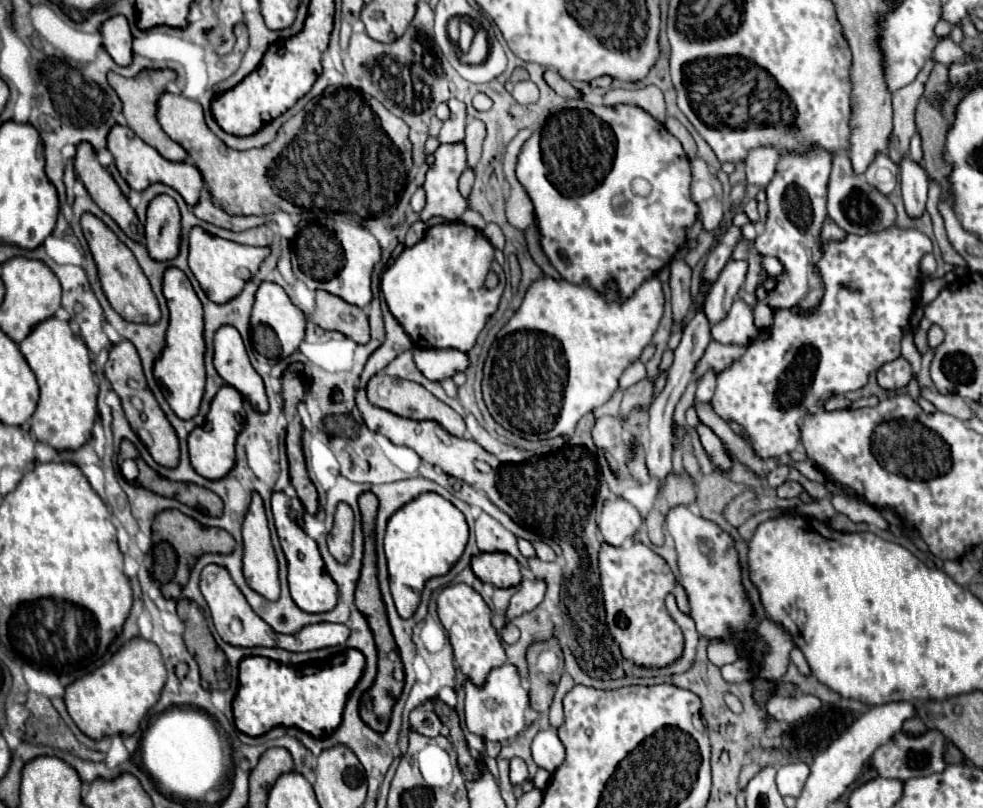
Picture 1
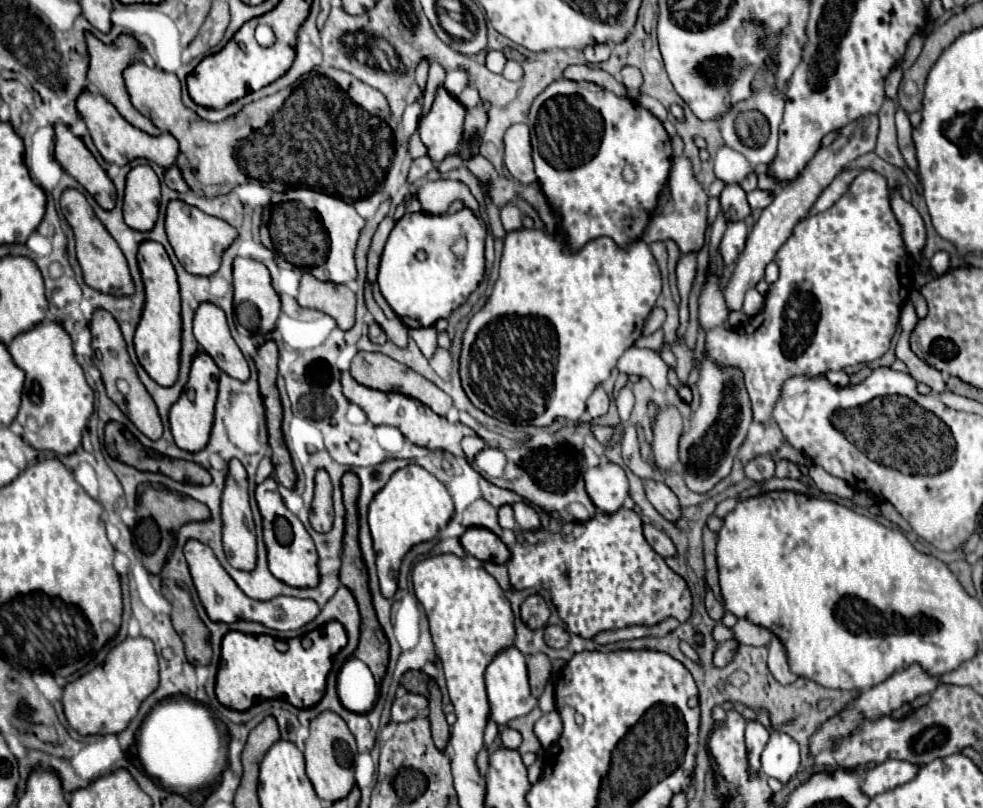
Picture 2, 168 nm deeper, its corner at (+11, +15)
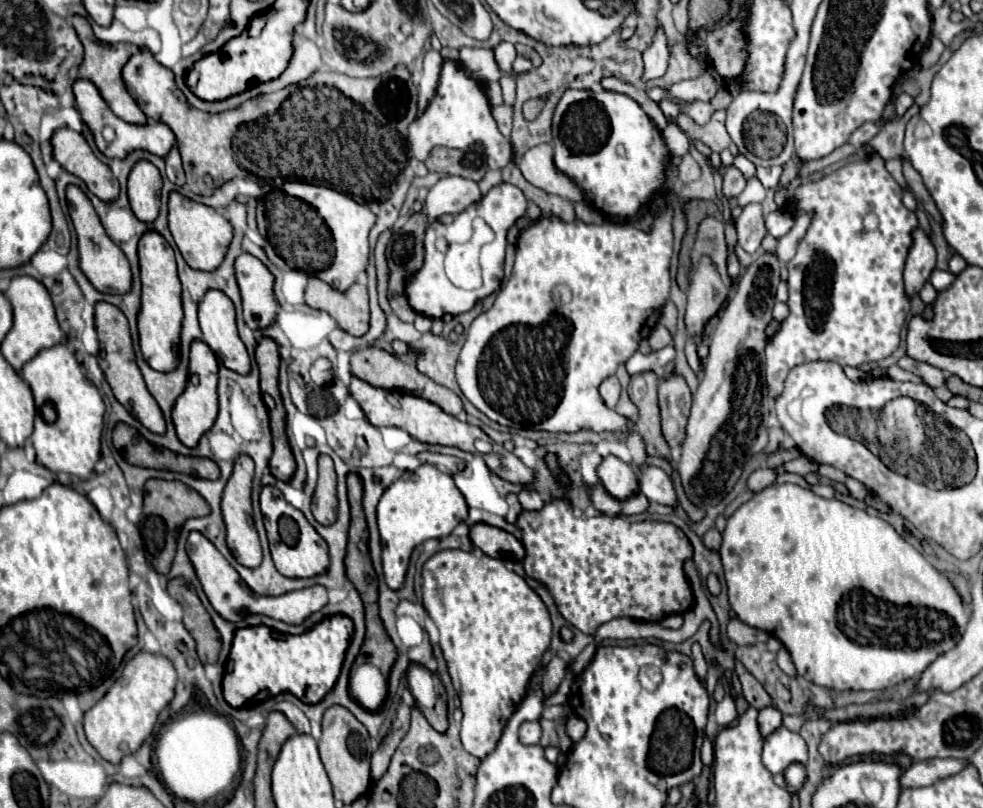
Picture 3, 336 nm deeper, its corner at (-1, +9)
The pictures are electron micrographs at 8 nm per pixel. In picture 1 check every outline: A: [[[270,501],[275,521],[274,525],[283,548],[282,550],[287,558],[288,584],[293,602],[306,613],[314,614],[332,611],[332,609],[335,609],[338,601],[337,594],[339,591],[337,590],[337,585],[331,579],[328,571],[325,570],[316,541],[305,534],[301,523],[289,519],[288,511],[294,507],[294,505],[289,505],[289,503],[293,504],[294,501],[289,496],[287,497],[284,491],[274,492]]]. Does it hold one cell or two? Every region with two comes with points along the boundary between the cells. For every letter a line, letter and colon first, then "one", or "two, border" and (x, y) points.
A: one

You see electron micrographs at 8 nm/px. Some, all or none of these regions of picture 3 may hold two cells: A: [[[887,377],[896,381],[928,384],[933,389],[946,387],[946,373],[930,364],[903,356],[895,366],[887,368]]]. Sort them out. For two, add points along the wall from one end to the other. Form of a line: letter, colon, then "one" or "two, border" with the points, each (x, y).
A: two, border (897, 365), (911, 371), (923, 382)

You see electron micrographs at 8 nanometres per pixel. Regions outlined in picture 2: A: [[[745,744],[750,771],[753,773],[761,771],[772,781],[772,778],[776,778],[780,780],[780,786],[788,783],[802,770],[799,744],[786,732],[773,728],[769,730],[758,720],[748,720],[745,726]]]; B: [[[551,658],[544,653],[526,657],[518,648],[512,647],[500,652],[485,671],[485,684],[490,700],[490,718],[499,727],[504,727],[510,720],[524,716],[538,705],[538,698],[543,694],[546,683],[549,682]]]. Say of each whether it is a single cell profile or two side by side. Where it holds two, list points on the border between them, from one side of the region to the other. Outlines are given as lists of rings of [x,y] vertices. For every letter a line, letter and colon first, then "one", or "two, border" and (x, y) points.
A: two, border (770, 730), (767, 741), (759, 756), (761, 770)
B: two, border (527, 657), (525, 662), (528, 685), (530, 691), (537, 698)

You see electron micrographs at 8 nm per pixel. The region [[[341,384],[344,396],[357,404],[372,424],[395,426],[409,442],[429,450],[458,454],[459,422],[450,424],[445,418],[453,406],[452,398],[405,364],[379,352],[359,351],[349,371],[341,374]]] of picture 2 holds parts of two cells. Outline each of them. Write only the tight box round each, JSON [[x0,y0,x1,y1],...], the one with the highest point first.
[[349,351,453,417],[341,371,458,454]]

